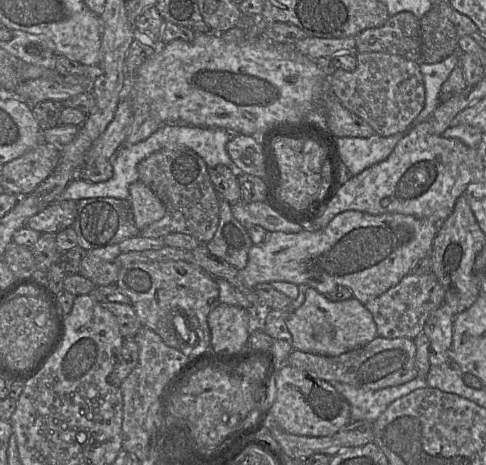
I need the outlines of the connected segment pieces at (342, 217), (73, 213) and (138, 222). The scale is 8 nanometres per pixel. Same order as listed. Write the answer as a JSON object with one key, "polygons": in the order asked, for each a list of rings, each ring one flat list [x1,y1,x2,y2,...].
{"polygons":[[[348,210,336,215,323,229,305,227,301,232,268,232,265,239,252,244,246,267,239,270,240,280,248,287,259,283,286,281,297,285,306,284,321,294,327,295,337,286,346,286,363,305,396,286,410,273,414,263,431,252,439,222,401,213,372,215,357,210]],[[58,199,32,216,27,226,39,233,53,233,71,227,77,216,77,201]],[[137,180,129,186,129,203,135,225,139,231,160,220,166,208,157,195,143,182]]]}

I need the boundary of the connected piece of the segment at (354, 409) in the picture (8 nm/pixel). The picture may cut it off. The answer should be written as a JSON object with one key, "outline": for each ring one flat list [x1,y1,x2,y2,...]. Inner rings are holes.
{"outline":[[421,376,401,385,378,390,361,389,342,382,330,383,350,404,350,422,358,420,375,422,396,399,416,389,428,387,426,378]]}

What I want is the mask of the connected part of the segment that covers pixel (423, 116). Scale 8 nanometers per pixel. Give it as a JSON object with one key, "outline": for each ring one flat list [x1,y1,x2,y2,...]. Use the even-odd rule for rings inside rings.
{"outline":[[457,51,437,63,419,65,425,87,425,104,422,111,413,121,413,125,429,119,439,105,439,94,442,84,449,77,455,67,459,65,460,52]]}

